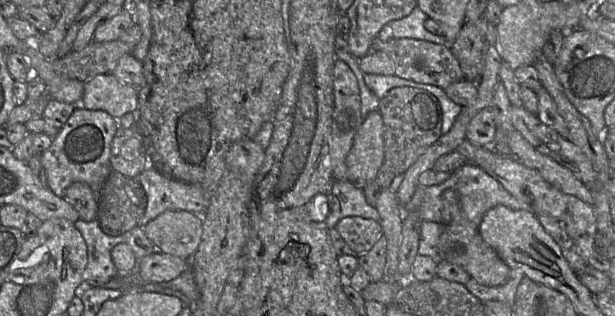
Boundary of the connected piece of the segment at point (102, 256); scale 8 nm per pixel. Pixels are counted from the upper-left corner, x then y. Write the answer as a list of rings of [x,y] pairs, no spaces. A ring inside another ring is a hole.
[[[98,221],[74,222],[75,228],[82,234],[87,246],[87,266],[83,272],[83,282],[93,287],[104,287],[118,276],[111,257],[111,250],[119,243],[126,242],[125,234],[109,236],[105,234]]]

